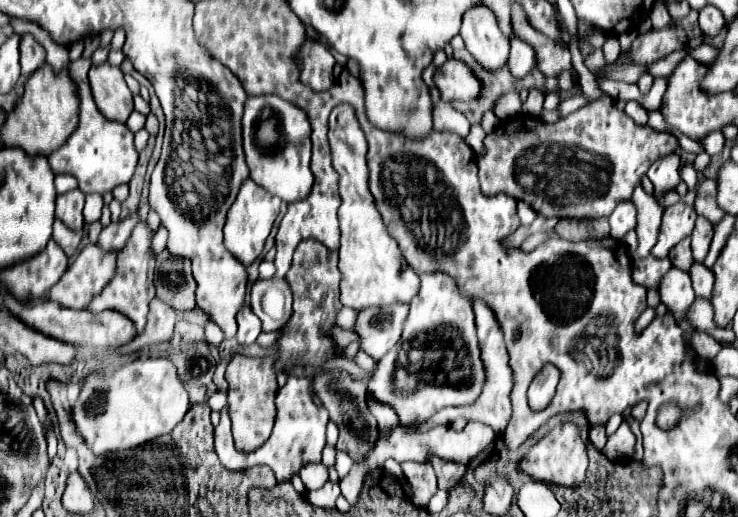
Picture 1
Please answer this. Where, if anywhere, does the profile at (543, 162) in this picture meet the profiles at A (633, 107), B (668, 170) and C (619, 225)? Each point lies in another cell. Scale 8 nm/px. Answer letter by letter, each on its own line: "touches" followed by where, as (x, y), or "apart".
A: touches (633, 119)
B: touches (657, 159)
C: touches (616, 204)

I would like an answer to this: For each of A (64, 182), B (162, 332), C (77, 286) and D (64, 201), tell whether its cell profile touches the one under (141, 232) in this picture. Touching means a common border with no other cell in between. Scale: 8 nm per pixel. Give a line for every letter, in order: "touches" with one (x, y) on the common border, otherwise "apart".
A: apart
B: touches (146, 316)
C: touches (106, 284)
D: apart

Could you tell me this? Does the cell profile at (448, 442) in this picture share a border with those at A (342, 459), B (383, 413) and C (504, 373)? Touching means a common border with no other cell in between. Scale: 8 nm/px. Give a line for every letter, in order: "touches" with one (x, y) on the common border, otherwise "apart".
A: touches (348, 472)
B: touches (390, 431)
C: touches (423, 432)

